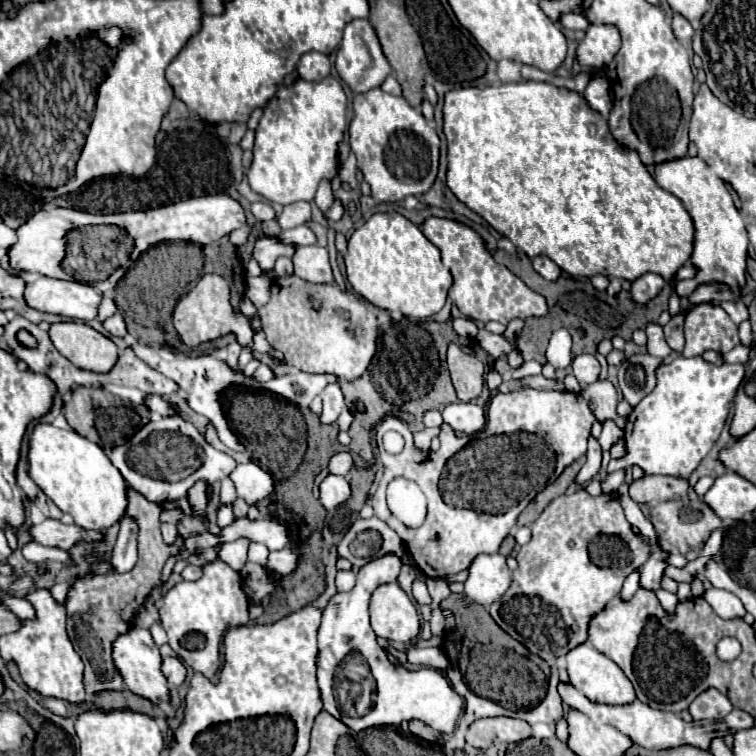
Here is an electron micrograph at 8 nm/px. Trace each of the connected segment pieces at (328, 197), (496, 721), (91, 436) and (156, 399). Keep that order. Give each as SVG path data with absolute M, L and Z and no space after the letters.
M323 180L319 184L317 196L315 196L315 204L319 206L321 212L327 212L333 206L333 202L335 202L335 198L333 198L333 192L331 192L331 184L327 180Z
M481 718L475 722L475 736L481 740L493 742L519 742L533 734L531 726L525 720L517 718Z
M77 386L73 388L73 398L69 402L65 402L63 406L63 414L67 418L67 424L79 432L81 436L85 436L91 442L101 442L97 430L95 430L95 404L91 398L91 390L87 390L85 386Z
M149 396L147 400L145 400L145 406L151 410L151 412L155 412L155 414L165 414L165 416L169 416L169 414L175 414L173 410L171 410L171 406L161 398L161 396Z

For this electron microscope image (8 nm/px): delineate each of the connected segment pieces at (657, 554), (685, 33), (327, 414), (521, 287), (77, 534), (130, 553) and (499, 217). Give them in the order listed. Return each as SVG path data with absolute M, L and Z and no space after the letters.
M651 546L651 556L641 568L641 586L643 588L649 588L649 590L657 590L659 588L663 570L667 566L665 558L667 558L667 554L659 546Z
M673 14L673 32L681 42L689 42L693 38L693 26L681 14Z
M327 384L327 388L323 390L323 412L321 412L321 422L323 422L323 424L335 422L343 408L345 408L345 402L343 402L341 388L339 388L337 384Z
M427 218L423 224L423 234L441 250L443 266L453 276L453 286L449 290L449 298L453 304L475 322L497 320L501 324L509 324L513 318L529 318L529 316L545 316L547 302L541 294L533 292L505 266L497 264L491 252L483 246L483 240L471 228L447 220L447 218Z
M47 518L41 524L31 524L29 534L35 542L43 544L43 546L55 546L61 550L71 548L75 542L87 538L97 542L101 538L101 534L97 530L83 530L79 526L65 526L59 520L51 520Z
M123 516L121 520L121 530L111 554L111 564L115 572L127 572L135 566L137 562L137 526Z
M507 82L507 84L489 84L485 88L459 88L449 90L443 98L443 132L447 136L447 186L449 190L467 204L473 212L477 212L489 226L493 226L499 234L509 238L519 250L523 250L529 258L533 256L549 256L563 272L569 276L595 276L605 274L623 280L635 280L645 272L661 274L667 282L675 276L675 272L689 260L693 250L693 220L679 198L669 194L667 190L659 188L643 162L639 160L635 150L623 148L609 132L607 120L589 108L587 100L581 98L577 92L557 88L547 82Z

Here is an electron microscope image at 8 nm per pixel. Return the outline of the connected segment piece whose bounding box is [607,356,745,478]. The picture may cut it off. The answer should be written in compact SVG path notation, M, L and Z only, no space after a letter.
M675 356L657 368L657 386L627 416L625 456L609 462L607 470L639 466L645 474L689 478L701 464L727 424L729 408L745 376L743 364L715 366L701 356Z

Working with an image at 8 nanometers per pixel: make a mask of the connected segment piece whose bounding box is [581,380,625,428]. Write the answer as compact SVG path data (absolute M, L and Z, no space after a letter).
M597 380L589 386L585 386L581 390L581 396L587 400L589 408L593 410L595 418L599 422L605 422L605 420L615 420L619 428L625 426L625 418L621 418L617 412L615 412L615 406L617 406L617 390L615 386L609 382L609 380Z

